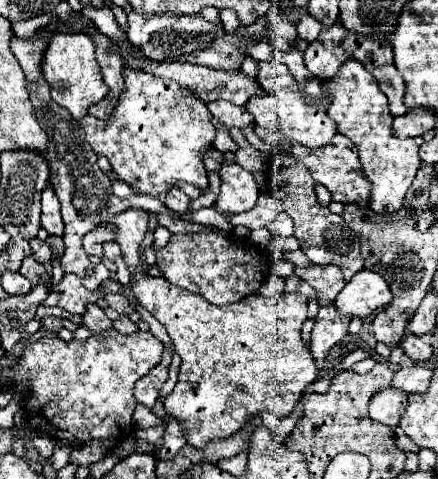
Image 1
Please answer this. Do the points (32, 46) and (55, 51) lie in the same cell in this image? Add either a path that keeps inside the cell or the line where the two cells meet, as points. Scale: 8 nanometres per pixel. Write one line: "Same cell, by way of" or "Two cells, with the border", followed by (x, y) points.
Two cells, with the border (56, 34), (49, 41), (47, 47), (45, 47), (45, 54), (43, 55), (43, 61), (41, 61), (41, 71), (45, 81), (48, 83), (49, 90)

